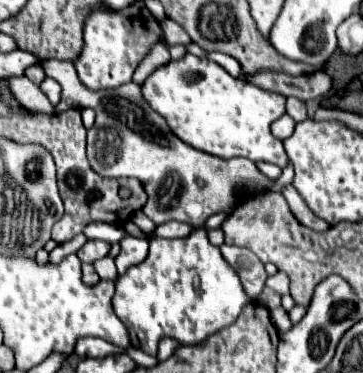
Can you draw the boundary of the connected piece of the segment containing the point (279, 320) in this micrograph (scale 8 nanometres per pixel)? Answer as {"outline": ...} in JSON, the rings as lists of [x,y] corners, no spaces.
{"outline":[[[282,307],[270,310],[270,318],[279,333],[284,333],[292,327],[288,312],[284,311]]]}

